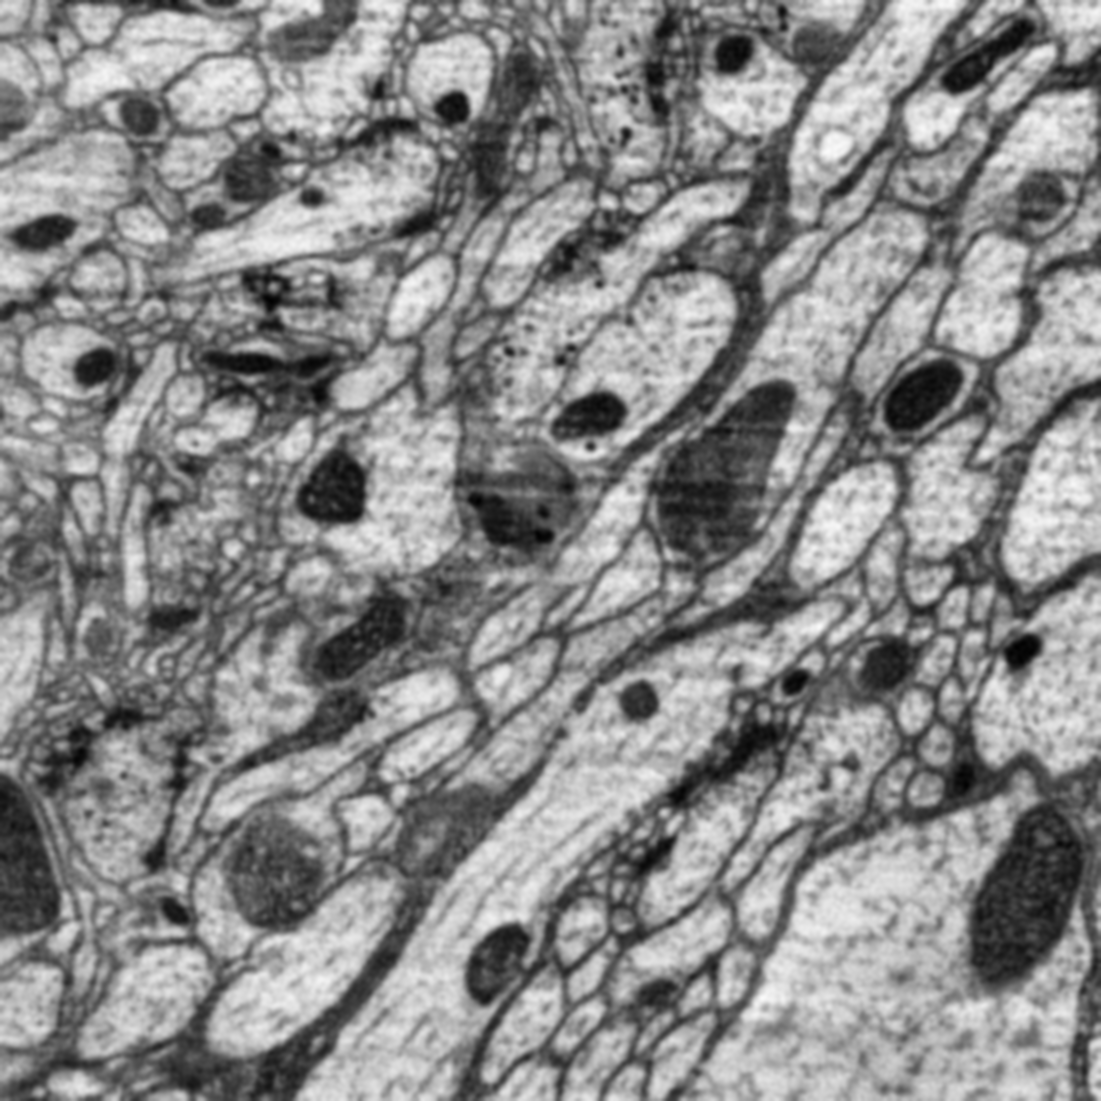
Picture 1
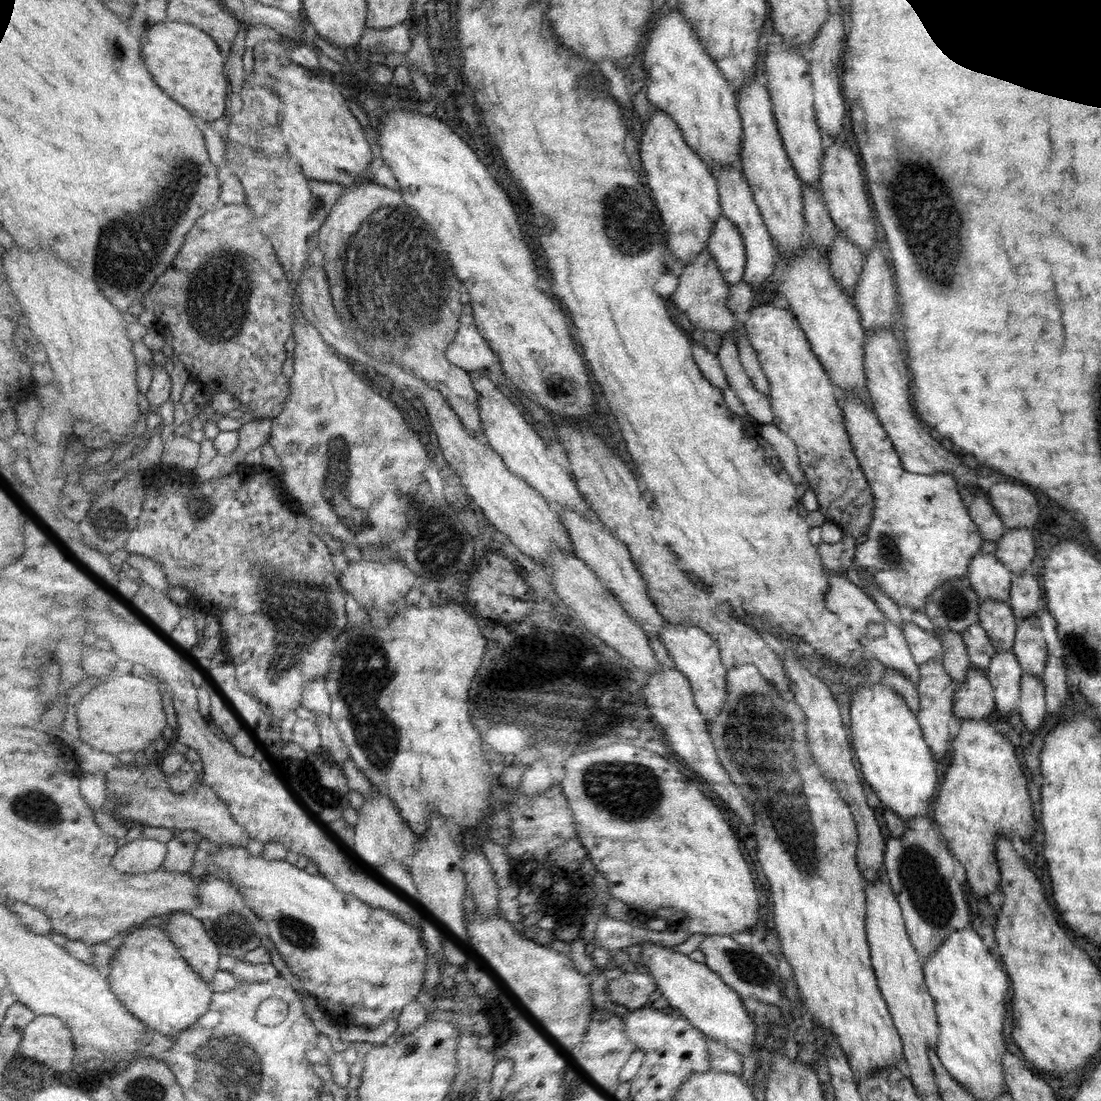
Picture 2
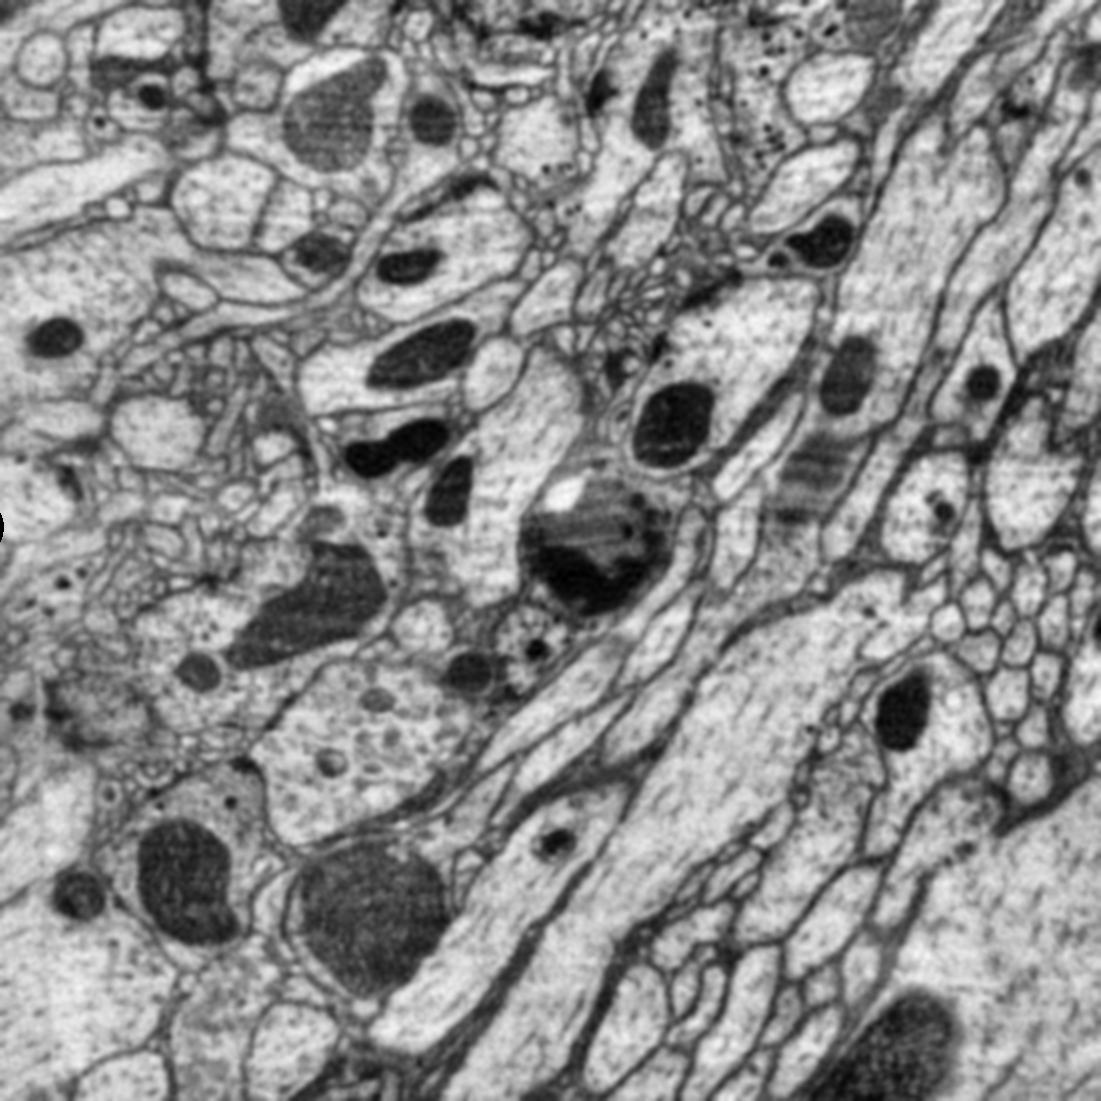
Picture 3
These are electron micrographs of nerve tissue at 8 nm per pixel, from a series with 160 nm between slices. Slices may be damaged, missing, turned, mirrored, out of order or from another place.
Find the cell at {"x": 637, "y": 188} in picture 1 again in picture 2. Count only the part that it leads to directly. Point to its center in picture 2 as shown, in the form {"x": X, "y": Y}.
{"x": 635, "y": 989}

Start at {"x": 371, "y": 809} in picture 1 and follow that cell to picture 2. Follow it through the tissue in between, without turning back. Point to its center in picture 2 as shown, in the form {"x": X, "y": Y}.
{"x": 471, "y": 350}

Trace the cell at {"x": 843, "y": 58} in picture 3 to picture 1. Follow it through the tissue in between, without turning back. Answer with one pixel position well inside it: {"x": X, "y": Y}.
{"x": 753, "y": 89}

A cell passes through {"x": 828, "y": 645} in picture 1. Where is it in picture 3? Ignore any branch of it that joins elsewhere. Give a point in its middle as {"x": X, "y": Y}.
{"x": 948, "y": 623}

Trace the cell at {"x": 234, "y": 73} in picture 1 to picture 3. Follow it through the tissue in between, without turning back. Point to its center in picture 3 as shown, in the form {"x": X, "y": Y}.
{"x": 218, "y": 202}

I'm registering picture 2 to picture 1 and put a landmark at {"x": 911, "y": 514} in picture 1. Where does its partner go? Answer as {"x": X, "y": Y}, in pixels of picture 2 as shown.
{"x": 938, "y": 742}

